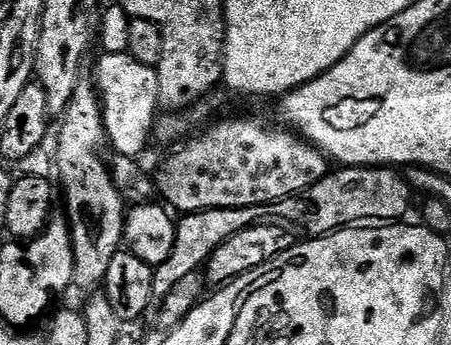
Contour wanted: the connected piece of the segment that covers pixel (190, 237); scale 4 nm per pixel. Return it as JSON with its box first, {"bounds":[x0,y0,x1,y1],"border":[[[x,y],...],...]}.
{"bounds":[153,208,265,297],"border":[[[222,208],[221,210],[186,213],[178,221],[173,250],[169,254],[169,258],[165,258],[165,262],[161,262],[154,269],[153,297],[167,296],[169,290],[173,290],[173,286],[177,286],[177,282],[181,282],[181,278],[185,278],[185,274],[199,272],[215,253],[217,246],[221,246],[221,242],[225,242],[230,236],[241,230],[260,223],[264,219],[263,214],[265,214],[263,208]]]}

